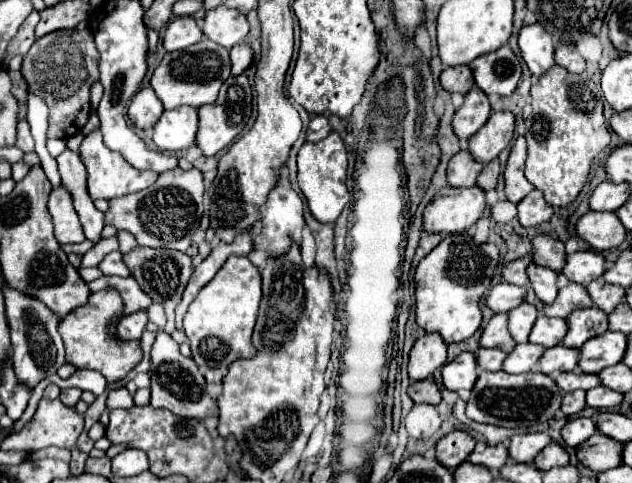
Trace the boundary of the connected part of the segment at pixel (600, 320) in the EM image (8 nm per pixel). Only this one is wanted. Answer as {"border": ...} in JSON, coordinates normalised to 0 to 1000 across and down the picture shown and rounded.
{"border":[[[941,634],[903,646],[894,667],[897,692],[888,712],[897,720],[919,720],[932,700],[948,696],[960,683],[960,650]]]}

